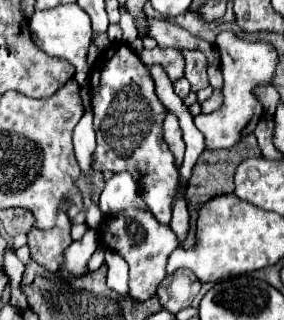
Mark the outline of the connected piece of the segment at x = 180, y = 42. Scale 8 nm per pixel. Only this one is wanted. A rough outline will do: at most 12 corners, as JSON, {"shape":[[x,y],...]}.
{"shape":[[152,19],[150,37],[160,47],[198,49],[208,63],[220,61],[216,47],[190,35],[170,19]]}

